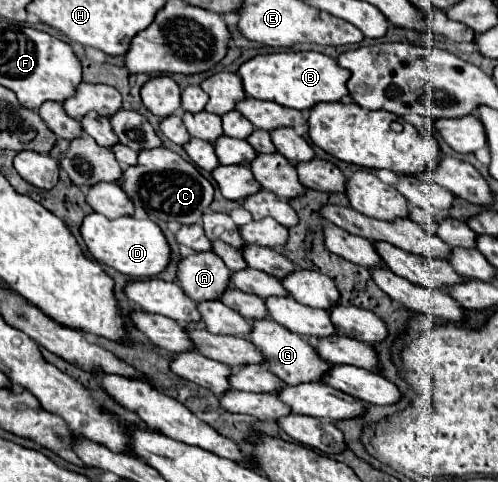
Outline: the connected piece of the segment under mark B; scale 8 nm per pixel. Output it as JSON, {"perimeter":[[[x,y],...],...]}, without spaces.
{"perimeter":[[[274,51],[256,55],[240,65],[238,75],[248,97],[276,101],[298,111],[310,109],[320,101],[340,101],[348,95],[348,71],[340,69],[334,59],[318,51]]]}

